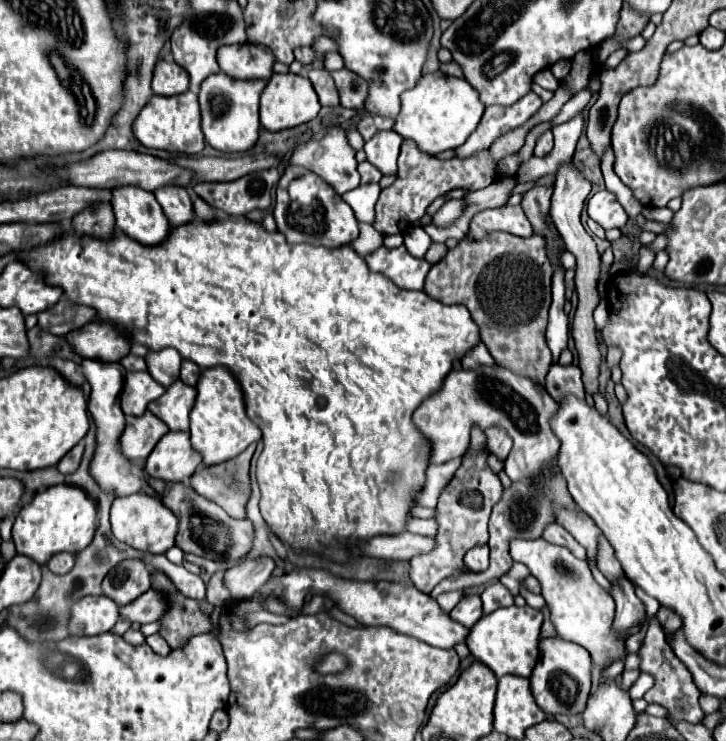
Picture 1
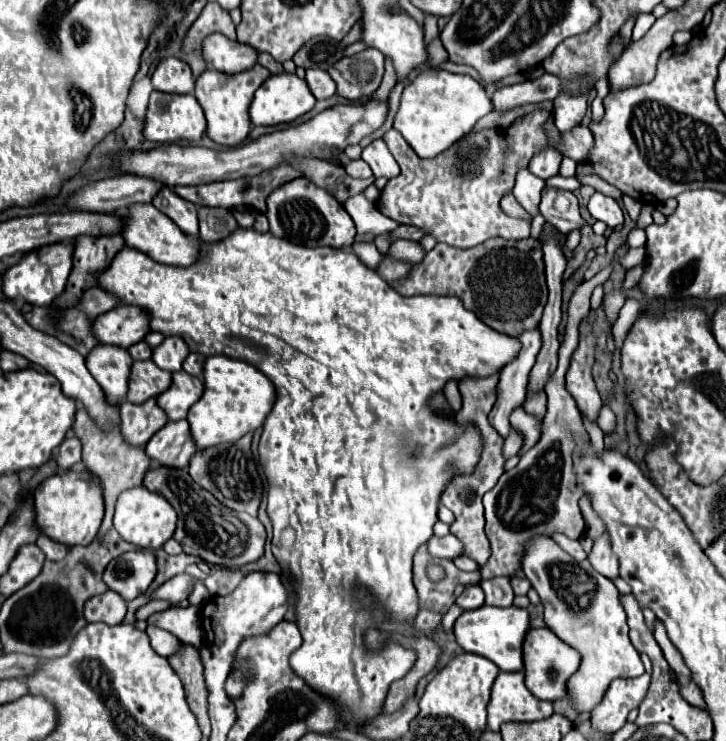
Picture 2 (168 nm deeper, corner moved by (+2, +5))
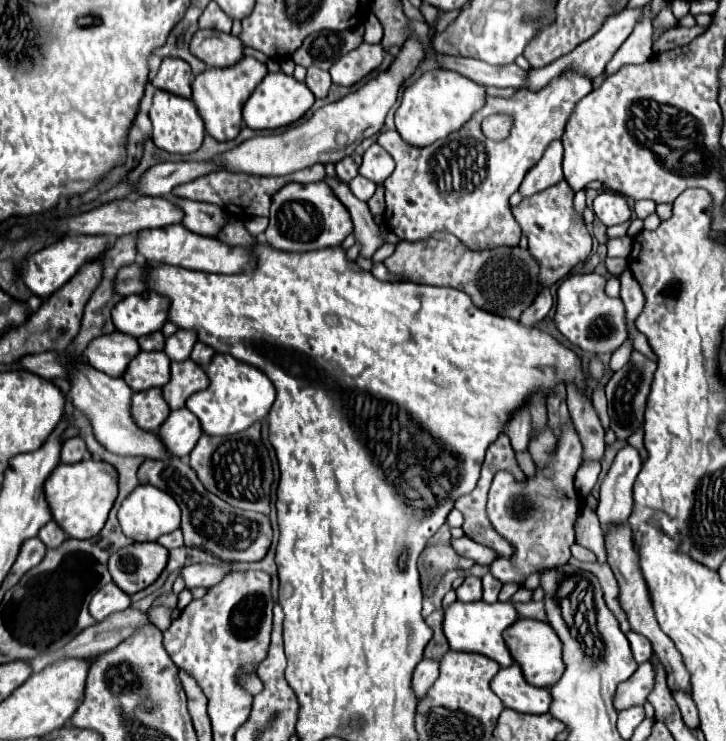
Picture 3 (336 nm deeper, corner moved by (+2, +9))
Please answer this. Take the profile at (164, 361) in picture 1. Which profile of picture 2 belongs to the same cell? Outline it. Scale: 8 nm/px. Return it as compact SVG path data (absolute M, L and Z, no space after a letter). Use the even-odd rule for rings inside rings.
M166 337L166 339L154 349L152 361L154 361L158 367L162 367L162 369L174 373L174 371L180 371L180 369L182 369L182 363L184 363L184 359L188 357L188 353L190 353L190 349L188 349L188 345L184 343L182 337Z

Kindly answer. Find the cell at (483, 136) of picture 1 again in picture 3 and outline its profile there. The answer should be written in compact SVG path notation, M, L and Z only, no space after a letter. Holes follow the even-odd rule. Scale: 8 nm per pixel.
M622 9L620 13L612 15L612 19L608 19L608 23L604 23L604 27L602 27L592 39L588 39L588 41L584 41L580 47L576 47L576 51L572 51L572 53L556 59L554 63L546 65L546 67L542 67L542 69L530 69L530 71L528 71L528 79L526 79L526 83L524 83L522 89L526 89L526 91L540 91L540 89L544 89L552 79L560 77L560 75L566 73L568 69L570 69L570 71L576 71L578 75L582 75L582 77L586 77L586 79L596 79L596 77L600 77L600 75L604 73L604 67L608 65L608 61L614 57L614 53L620 49L620 45L628 39L628 35L632 33L632 29L634 29L634 25L636 25L636 21L638 21L640 17L642 17L642 9Z

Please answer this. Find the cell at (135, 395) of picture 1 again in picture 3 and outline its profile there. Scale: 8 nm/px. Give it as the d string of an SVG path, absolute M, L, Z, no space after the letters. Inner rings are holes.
M140 351L128 365L124 381L132 391L164 387L170 381L170 359L162 351Z

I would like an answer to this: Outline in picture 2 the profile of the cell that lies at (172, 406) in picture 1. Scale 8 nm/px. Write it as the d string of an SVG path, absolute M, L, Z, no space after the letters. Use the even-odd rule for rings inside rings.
M182 369L172 373L172 385L168 387L168 391L158 395L158 405L166 411L170 421L186 419L188 409L202 397L202 393L204 383Z

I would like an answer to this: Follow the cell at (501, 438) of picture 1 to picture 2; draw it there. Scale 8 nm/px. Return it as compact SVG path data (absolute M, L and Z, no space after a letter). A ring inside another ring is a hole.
M536 329L536 331L524 331L524 335L520 335L520 343L522 343L522 349L520 349L518 357L500 371L500 381L496 385L498 391L500 391L500 395L496 397L494 409L490 413L492 427L500 435L504 435L504 437L510 431L508 415L520 403L524 403L528 373L530 373L530 369L532 369L532 365L536 361L536 355L538 355L538 351L542 347L540 329Z

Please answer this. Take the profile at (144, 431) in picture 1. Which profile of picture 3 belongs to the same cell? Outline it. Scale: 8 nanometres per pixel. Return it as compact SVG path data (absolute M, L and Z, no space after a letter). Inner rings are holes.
M148 389L132 395L132 419L144 431L158 431L158 427L170 415L168 403L162 399L160 389Z

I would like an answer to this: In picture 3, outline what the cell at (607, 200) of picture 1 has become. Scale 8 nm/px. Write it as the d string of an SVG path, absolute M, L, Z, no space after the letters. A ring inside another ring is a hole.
M602 191L594 199L594 213L606 227L626 223L632 215L626 199L614 191Z

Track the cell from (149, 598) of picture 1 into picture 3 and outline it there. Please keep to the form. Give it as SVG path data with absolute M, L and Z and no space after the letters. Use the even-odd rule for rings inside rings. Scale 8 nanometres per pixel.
M196 563L196 565L184 567L184 569L180 571L180 577L184 579L184 583L186 583L188 589L194 589L194 587L212 587L212 585L216 585L226 573L228 573L228 567Z

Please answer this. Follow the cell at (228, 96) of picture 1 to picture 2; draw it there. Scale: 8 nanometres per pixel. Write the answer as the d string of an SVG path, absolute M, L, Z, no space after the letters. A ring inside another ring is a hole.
M254 65L252 69L234 73L234 75L226 75L216 69L206 69L196 79L196 99L198 99L200 107L204 109L204 115L208 121L206 135L214 143L224 145L224 147L236 147L246 139L246 135L252 129L252 123L248 119L248 107L252 103L256 89L268 79L268 75L270 75L268 69L264 69L262 65Z

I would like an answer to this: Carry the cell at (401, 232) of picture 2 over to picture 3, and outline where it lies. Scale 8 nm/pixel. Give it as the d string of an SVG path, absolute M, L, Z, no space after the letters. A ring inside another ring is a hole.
M326 177L324 179L334 195L344 203L344 207L350 211L350 217L352 217L352 223L354 223L354 235L356 235L356 241L362 243L362 251L360 255L370 259L380 245L384 245L384 233L380 231L380 227L372 221L372 213L368 209L368 205L360 199L354 197L354 193L350 191L348 183L340 181L338 177Z

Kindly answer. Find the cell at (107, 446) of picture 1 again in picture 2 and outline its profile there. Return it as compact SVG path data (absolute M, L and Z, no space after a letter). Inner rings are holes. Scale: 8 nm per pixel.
M96 345L86 357L86 365L112 403L120 403L126 397L132 367L132 357L126 349Z

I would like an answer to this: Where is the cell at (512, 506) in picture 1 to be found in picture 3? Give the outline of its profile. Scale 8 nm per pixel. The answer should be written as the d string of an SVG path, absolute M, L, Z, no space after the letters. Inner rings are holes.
M568 421L560 427L560 437L552 459L544 467L536 467L534 477L524 481L516 479L510 471L498 471L490 493L488 493L488 519L492 527L514 547L514 555L498 557L490 563L490 573L502 583L520 583L530 575L542 569L552 569L568 563L570 545L576 539L576 519L582 505L582 497L574 487L574 477L582 465L582 443L574 429L574 423Z

